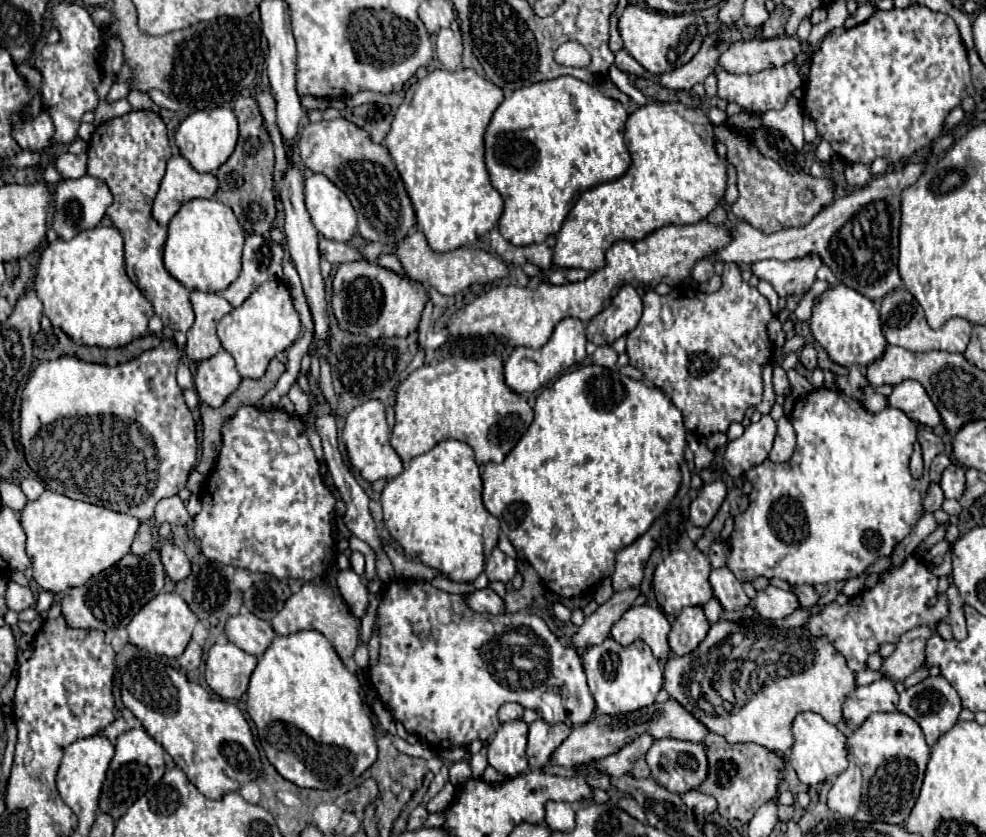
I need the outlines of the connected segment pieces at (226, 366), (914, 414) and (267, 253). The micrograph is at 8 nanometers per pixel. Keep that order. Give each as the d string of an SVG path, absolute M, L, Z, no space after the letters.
M220 350L216 356L200 362L194 376L200 400L212 408L220 408L240 382L242 378L236 372L234 358L226 350Z
M906 380L894 386L892 394L888 396L888 406L906 412L910 420L920 422L924 426L932 428L940 424L940 414L936 414L936 406L932 406L932 400L928 398L926 390L916 380Z
M250 234L244 244L242 254L242 272L240 276L222 292L222 296L234 306L242 306L242 302L266 280L278 278L282 272L282 246L264 240L264 236Z

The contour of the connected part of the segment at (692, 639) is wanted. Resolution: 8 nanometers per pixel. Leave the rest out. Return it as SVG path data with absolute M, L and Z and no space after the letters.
M700 606L684 608L672 622L672 630L668 634L668 644L674 656L690 654L706 638L708 628L710 624Z

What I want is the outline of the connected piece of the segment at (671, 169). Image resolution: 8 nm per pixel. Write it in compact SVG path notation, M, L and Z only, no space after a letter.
M650 102L634 110L626 122L626 146L632 156L630 170L612 182L598 184L580 194L562 230L556 234L554 264L560 268L598 270L604 266L608 246L618 240L638 242L664 226L686 226L704 220L728 190L728 162L716 150L712 122L702 108L690 108L682 102Z

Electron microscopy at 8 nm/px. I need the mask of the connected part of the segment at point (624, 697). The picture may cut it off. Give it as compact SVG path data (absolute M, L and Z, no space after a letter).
M606 638L602 644L590 646L582 662L588 676L588 688L596 700L598 712L602 714L622 714L650 706L662 688L662 668L648 644L642 640L636 640L624 648L612 638Z

